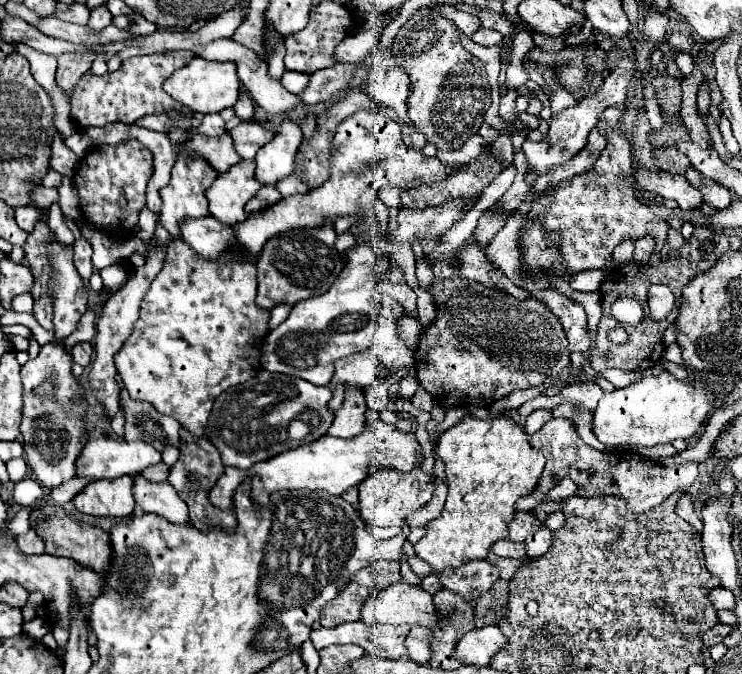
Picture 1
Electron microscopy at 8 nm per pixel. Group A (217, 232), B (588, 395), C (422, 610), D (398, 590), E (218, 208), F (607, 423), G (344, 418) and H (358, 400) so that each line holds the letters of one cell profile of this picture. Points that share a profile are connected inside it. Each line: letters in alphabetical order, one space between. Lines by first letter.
A
B
C D
E
F
G H

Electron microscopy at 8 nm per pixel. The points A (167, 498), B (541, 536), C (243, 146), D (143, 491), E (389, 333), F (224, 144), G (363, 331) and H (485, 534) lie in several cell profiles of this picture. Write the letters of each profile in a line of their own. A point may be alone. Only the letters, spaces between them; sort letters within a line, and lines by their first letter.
A D
B
C
E
F
G
H

